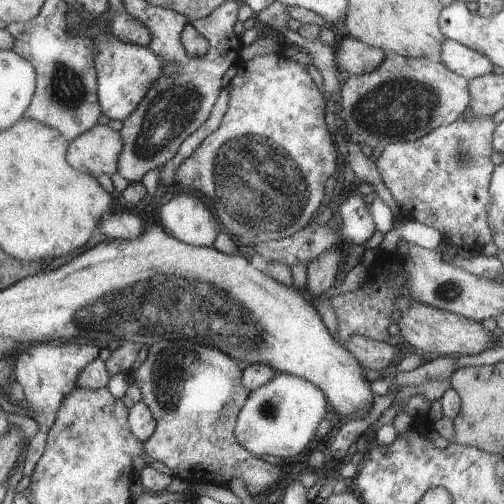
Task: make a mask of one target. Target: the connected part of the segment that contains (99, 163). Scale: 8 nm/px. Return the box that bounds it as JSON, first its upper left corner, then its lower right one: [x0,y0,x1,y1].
[67,124,122,179]

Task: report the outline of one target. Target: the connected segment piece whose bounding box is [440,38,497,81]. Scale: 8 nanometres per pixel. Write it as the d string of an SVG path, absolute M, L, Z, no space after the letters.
M447 38L440 52L440 58L451 72L468 81L497 71L486 56Z

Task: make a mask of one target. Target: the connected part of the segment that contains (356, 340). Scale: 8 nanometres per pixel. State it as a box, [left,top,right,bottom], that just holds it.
[345,335,396,371]

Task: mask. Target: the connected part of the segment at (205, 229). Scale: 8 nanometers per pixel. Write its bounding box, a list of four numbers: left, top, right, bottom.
[158,194,220,247]

